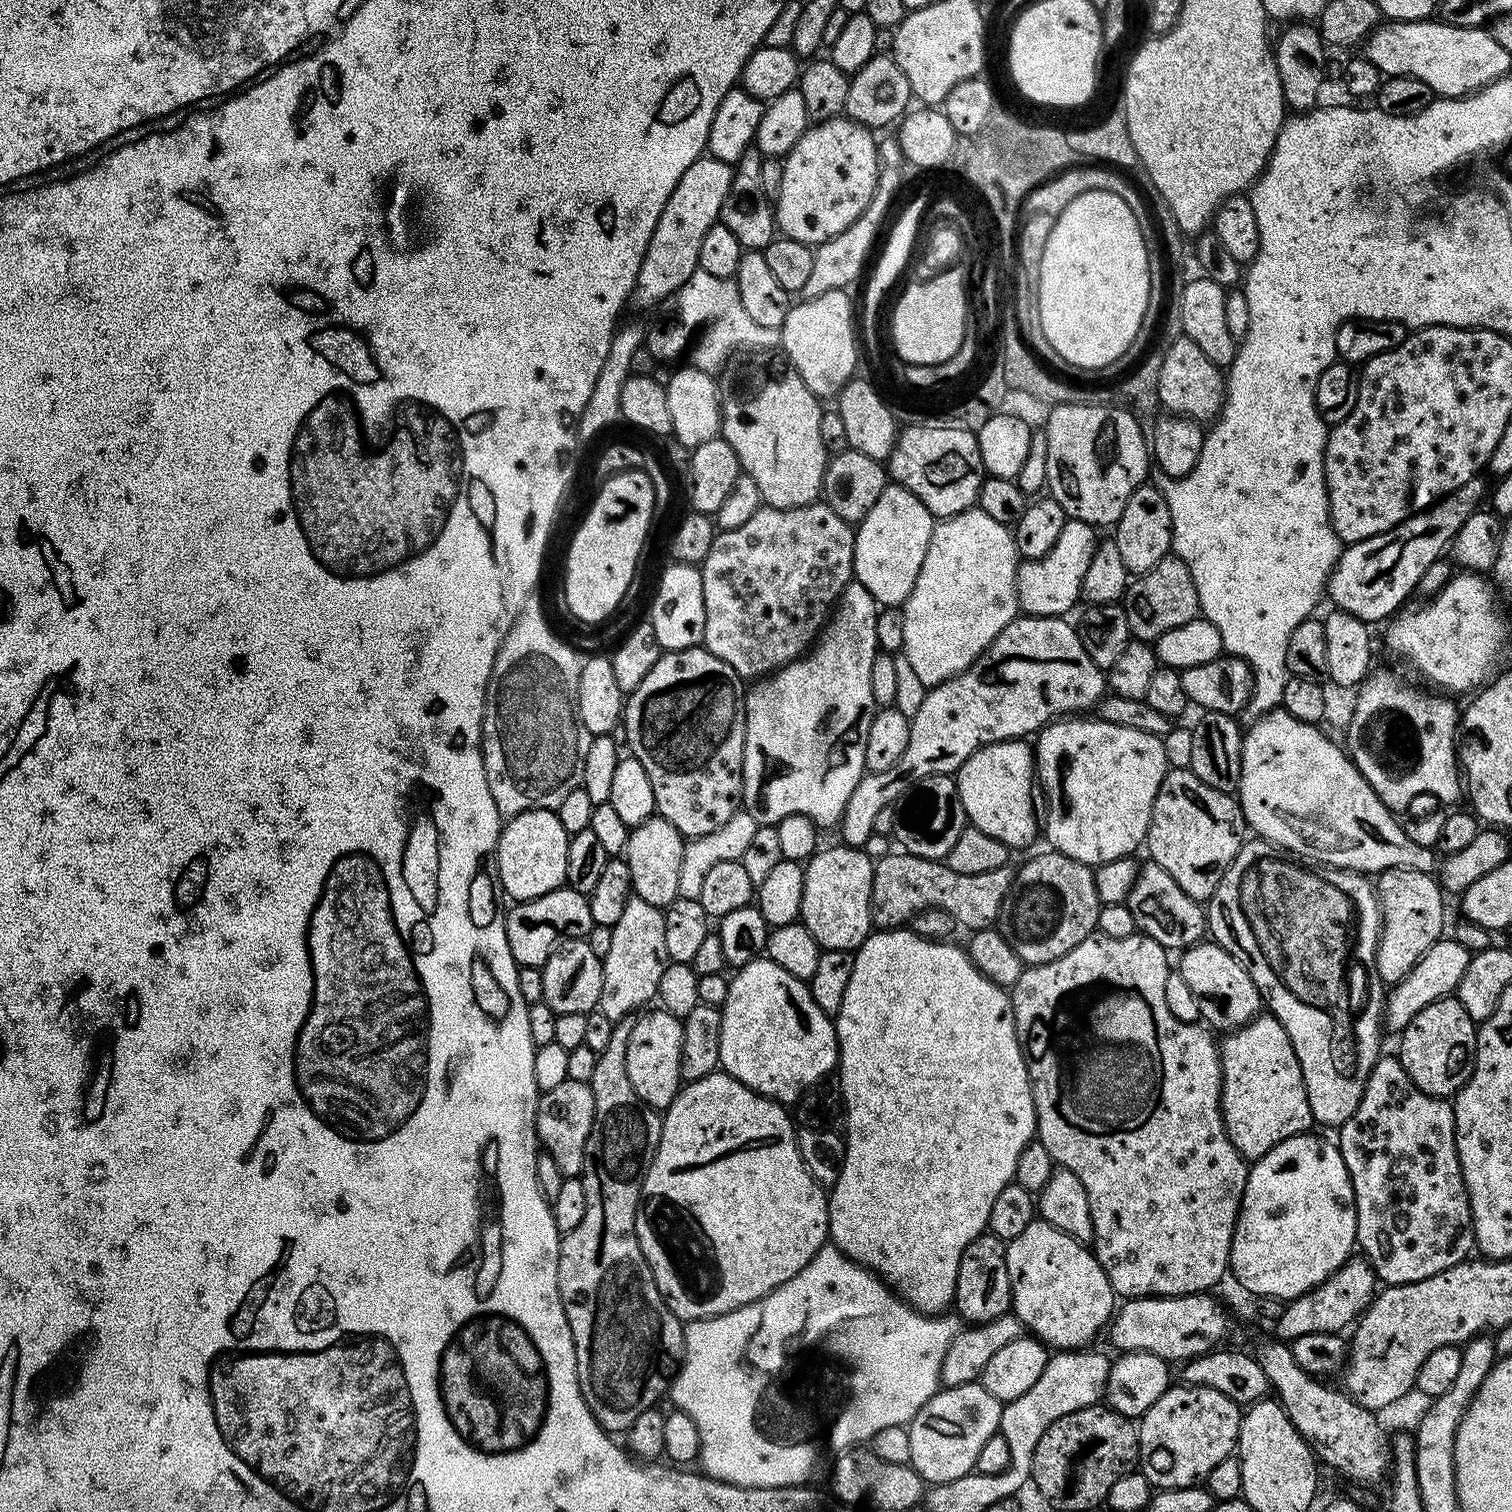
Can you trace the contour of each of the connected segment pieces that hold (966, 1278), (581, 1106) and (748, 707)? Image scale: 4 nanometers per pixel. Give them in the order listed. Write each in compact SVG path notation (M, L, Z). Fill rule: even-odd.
M982 1234L966 1246L962 1254L962 1262L958 1266L958 1282L956 1283L956 1299L954 1301L955 1311L960 1311L960 1316L969 1325L986 1324L1006 1314L1012 1306L1012 1283L1010 1274L1006 1270L1006 1244L998 1237L991 1234Z
M566 1079L554 1089L545 1091L536 1102L536 1138L543 1151L558 1162L558 1170L566 1178L576 1178L584 1170L584 1151L594 1122L594 1102L597 1093L591 1083Z
M849 582L810 651L780 671L771 673L767 678L753 683L756 684L753 688L747 689L744 697L746 742L744 743L744 761L742 762L742 778L744 779L742 808L743 811L749 812L755 818L757 825L775 826L787 816L805 816L814 821L821 829L824 829L830 827L831 824L832 827L839 825L841 818L844 817L850 796L854 794L860 779L866 775L864 766L866 762L866 734L870 730L870 722L874 715L874 709L877 707L874 702L874 694L870 694L870 670L874 666L874 658L878 651L875 634L877 615L878 605L876 599L870 594L870 590L866 590L866 586L861 584Z

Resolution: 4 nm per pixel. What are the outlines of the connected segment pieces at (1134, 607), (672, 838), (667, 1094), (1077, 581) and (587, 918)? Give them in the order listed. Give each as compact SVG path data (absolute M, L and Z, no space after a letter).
M1174 554L1164 556L1158 566L1154 566L1149 572L1139 573L1127 585L1127 591L1122 597L1122 607L1129 633L1135 639L1145 642L1155 642L1159 636L1166 634L1166 630L1178 630L1178 626L1186 626L1186 622L1201 615L1194 578L1190 578L1186 562L1179 560Z
M654 814L642 824L635 825L629 831L626 849L633 893L650 902L650 906L661 910L676 901L680 896L678 878L682 874L685 843L686 837L674 830L674 826L670 826L670 822L666 822L658 814Z
M663 1010L647 1012L635 1017L636 1025L631 1025L628 1033L626 1074L641 1105L649 1104L649 1109L663 1110L670 1106L670 1102L674 1102L682 1087L680 1067L684 1021L681 1017Z
M1068 519L1054 550L1037 560L1025 560L1016 570L1016 598L1029 616L1063 617L1081 599L1086 568L1097 548L1097 529L1081 520Z
M561 886L550 894L542 894L533 900L516 902L511 906L513 908L507 909L504 917L504 925L510 954L520 968L543 968L546 958L550 958L557 944L563 940L585 939L594 927L588 896L569 886Z

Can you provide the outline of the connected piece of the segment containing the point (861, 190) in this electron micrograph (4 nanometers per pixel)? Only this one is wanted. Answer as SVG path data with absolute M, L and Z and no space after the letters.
M849 118L830 119L809 127L801 140L783 157L782 163L784 165L784 173L782 174L782 186L780 187L780 194L774 202L774 211L775 223L778 225L779 231L783 233L787 239L797 240L803 244L819 246L823 244L825 240L834 238L842 230L849 228L849 226L863 214L868 203L872 201L872 195L876 192L876 184L880 180L880 169L882 167L882 157L878 147L878 140L875 140L872 136L875 135L873 135L868 128Z

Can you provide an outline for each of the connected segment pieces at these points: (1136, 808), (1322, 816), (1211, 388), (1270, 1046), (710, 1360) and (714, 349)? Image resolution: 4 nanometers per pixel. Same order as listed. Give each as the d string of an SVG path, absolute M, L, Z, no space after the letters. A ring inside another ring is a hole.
M1064 718L1059 722L1049 723L1047 726L1040 729L1038 735L1035 737L1036 740L1036 768L1032 765L1032 748L1028 745L1029 741L1027 739L1021 738L1019 740L1003 740L1002 742L998 742L997 744L991 744L990 746L986 746L985 748L978 749L974 754L970 754L970 758L966 758L966 762L960 768L959 772L955 773L954 779L956 782L956 789L958 790L958 794L960 795L960 801L962 802L962 806L964 807L964 814L967 820L967 823L971 825L971 827L977 828L978 830L982 830L982 834L988 834L990 838L996 838L998 842L1002 842L1006 845L1010 850L1016 850L1016 848L1024 848L1027 844L1032 844L1036 840L1036 804L1032 801L1032 783L1035 782L1036 776L1040 779L1040 788L1044 791L1044 800L1048 803L1048 809L1044 812L1044 832L1048 835L1048 840L1053 849L1055 851L1060 852L1064 856L1068 856L1071 860L1077 860L1078 862L1082 862L1083 864L1087 864L1089 866L1099 866L1101 864L1105 864L1106 862L1110 862L1111 860L1122 860L1133 855L1132 851L1135 850L1136 847L1143 845L1145 843L1148 827L1150 826L1150 818L1152 817L1152 807L1154 806L1154 798L1158 798L1158 790L1162 786L1162 782L1164 781L1164 775L1170 771L1168 763L1166 762L1166 750L1164 749L1164 741L1161 737L1151 736L1150 734L1146 734L1142 730L1134 730L1133 728L1127 728L1126 726L1118 726L1117 724L1110 724L1107 721L1103 721L1101 719L1095 719L1094 722L1090 720L1080 720L1084 718Z
M1273 710L1251 721L1252 729L1242 736L1242 774L1238 799L1244 824L1252 827L1257 837L1304 862L1329 868L1344 868L1348 872L1379 874L1391 868L1409 868L1435 873L1442 860L1419 839L1411 840L1399 824L1397 813L1389 810L1378 794L1356 769L1351 755L1340 748L1315 723L1299 721L1283 710Z
M1182 335L1170 351L1166 353L1166 362L1162 362L1162 374L1158 377L1158 398L1169 413L1183 416L1185 420L1212 422L1219 417L1224 406L1226 376L1217 368L1189 336Z
M1257 1014L1252 1021L1227 1033L1225 1040L1219 1041L1220 1069L1222 1070L1222 1090L1220 1109L1224 1115L1224 1125L1230 1142L1240 1151L1240 1155L1255 1162L1265 1156L1278 1142L1291 1136L1303 1136L1313 1127L1314 1121L1310 1102L1306 1098L1306 1086L1302 1078L1302 1066L1294 1054L1294 1046L1278 1018L1271 1014Z
M825 1242L790 1282L778 1286L763 1300L755 1300L721 1316L691 1321L684 1329L684 1358L673 1379L670 1397L676 1403L673 1405L689 1415L697 1427L700 1439L698 1464L701 1464L703 1475L738 1488L799 1488L812 1482L827 1456L835 1457L871 1441L872 1436L878 1434L878 1430L886 1430L886 1426L907 1425L941 1387L942 1362L958 1331L957 1325L952 1325L948 1318L944 1314L920 1312L900 1299L875 1272L869 1272L863 1264L841 1254L835 1244Z
M698 270L680 287L674 303L675 315L694 337L690 344L690 364L698 371L718 374L735 352L744 352L747 348L781 347L780 329L762 326L746 315L735 279L714 278L714 274Z

